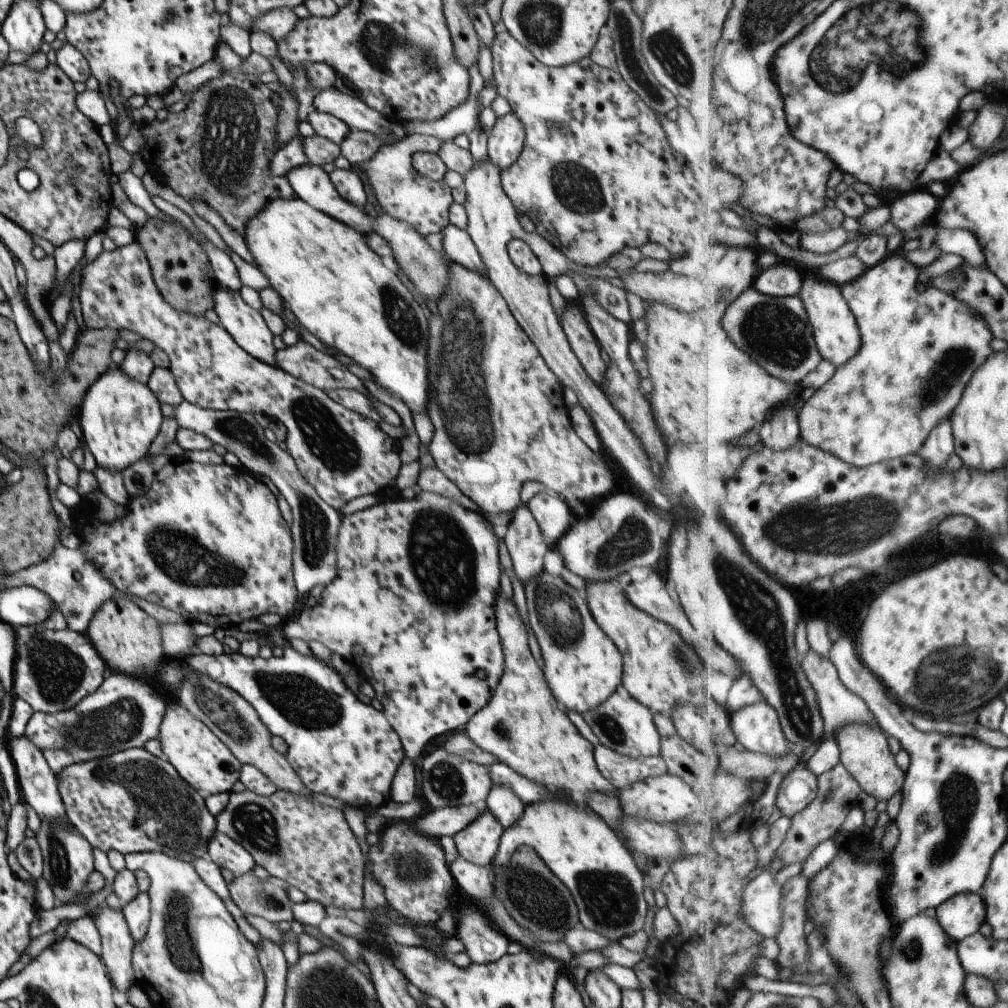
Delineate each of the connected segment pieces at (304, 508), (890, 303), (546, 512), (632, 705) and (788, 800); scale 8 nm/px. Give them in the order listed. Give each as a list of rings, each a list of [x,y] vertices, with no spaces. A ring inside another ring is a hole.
[[[183,401],[174,407],[174,418],[180,428],[210,438],[214,444],[223,446],[236,455],[243,469],[253,475],[262,475],[288,501],[293,518],[289,527],[294,544],[292,570],[297,592],[308,596],[315,586],[330,584],[337,576],[335,547],[342,515],[316,494],[310,482],[300,474],[294,458],[286,450],[282,450],[278,443],[270,442],[264,436],[262,426],[251,413],[202,409]]]
[[[891,254],[885,262],[869,269],[863,278],[842,287],[843,294],[847,296],[848,303],[851,304],[856,319],[859,320],[859,326],[863,334],[863,349],[855,358],[852,358],[851,362],[840,367],[836,376],[828,382],[828,385],[816,391],[814,396],[799,410],[802,437],[813,446],[831,451],[847,464],[857,468],[870,467],[885,461],[895,461],[898,458],[905,458],[919,453],[931,438],[935,429],[939,427],[940,422],[945,421],[947,417],[951,418],[955,411],[959,409],[968,386],[971,385],[971,381],[975,378],[976,372],[996,352],[993,346],[996,336],[992,333],[989,325],[971,310],[971,307],[968,307],[952,294],[943,292],[940,289],[934,287],[919,288],[917,278],[922,273],[922,270],[919,267],[916,268],[914,262],[908,262],[906,258],[900,258],[902,254],[895,254],[896,258],[892,258],[894,254]]]
[[[542,492],[532,496],[525,505],[532,512],[532,518],[536,518],[546,546],[555,549],[570,528],[572,514],[565,500],[552,492]]]
[[[622,686],[604,704],[586,712],[583,717],[599,744],[609,750],[631,758],[660,757],[661,737],[654,725],[653,714],[646,706],[636,702]]]
[[[799,766],[783,780],[777,796],[777,807],[783,815],[793,818],[815,802],[819,792],[819,777],[810,768]]]

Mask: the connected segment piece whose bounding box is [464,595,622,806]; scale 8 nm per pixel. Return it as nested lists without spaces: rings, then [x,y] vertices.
[[[498,595],[494,609],[496,628],[500,644],[502,644],[505,670],[498,686],[492,692],[492,698],[484,708],[468,720],[464,732],[468,734],[468,738],[478,748],[490,752],[499,763],[506,764],[508,768],[511,768],[523,778],[527,778],[536,784],[542,784],[551,792],[565,791],[568,794],[580,792],[585,798],[590,796],[592,792],[608,792],[608,796],[616,796],[618,806],[622,806],[619,791],[602,776],[597,768],[593,745],[580,735],[576,726],[566,716],[566,711],[558,706],[558,702],[550,694],[550,688],[544,680],[544,674],[540,670],[540,666],[536,664],[534,656],[530,654],[528,630],[526,630],[526,624],[516,610],[516,604],[513,600]]]

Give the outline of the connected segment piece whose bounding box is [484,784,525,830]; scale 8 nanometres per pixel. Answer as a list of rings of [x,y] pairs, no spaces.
[[[498,784],[491,787],[484,806],[496,818],[496,822],[502,824],[503,830],[510,828],[516,820],[520,820],[525,808],[520,798],[516,798],[516,794],[510,788]]]

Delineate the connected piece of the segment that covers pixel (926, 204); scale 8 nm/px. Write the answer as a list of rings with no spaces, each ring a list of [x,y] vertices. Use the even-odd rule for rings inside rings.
[[[916,192],[904,194],[891,202],[892,222],[900,230],[916,230],[918,226],[935,220],[932,218],[938,208],[940,200],[930,192]]]

